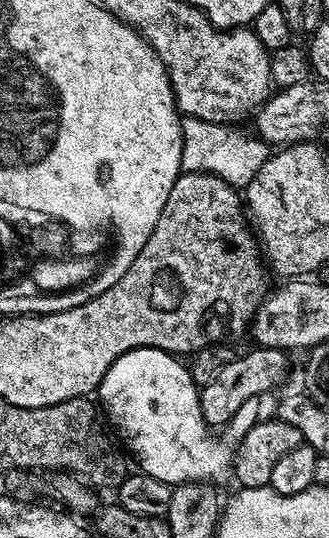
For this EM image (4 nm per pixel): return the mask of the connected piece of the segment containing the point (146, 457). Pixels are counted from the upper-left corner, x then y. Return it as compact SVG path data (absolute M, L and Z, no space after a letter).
M138 347L135 350L130 350L126 354L122 354L120 358L115 361L112 366L109 367L108 373L104 375L101 379L101 383L98 386L98 390L96 392L97 400L103 409L103 412L106 413L109 419L122 431L126 443L124 442L124 447L127 452L138 461L139 467L137 467L143 474L146 474L150 477L156 478L158 481L162 481L165 484L170 485L171 487L178 486L182 483L209 483L211 485L219 485L218 483L227 481L231 478L232 470L233 470L233 461L235 455L235 449L238 448L240 441L244 439L244 436L250 429L252 429L252 425L258 423L261 420L262 413L260 413L262 409L263 400L260 397L253 398L251 400L244 401L244 405L233 414L232 418L226 424L226 426L221 430L221 435L218 439L216 439L213 435L215 435L211 428L206 426L206 422L203 419L203 410L200 409L199 397L201 395L200 387L193 381L193 377L189 368L183 363L177 356L173 356L168 351L152 349L151 347Z

